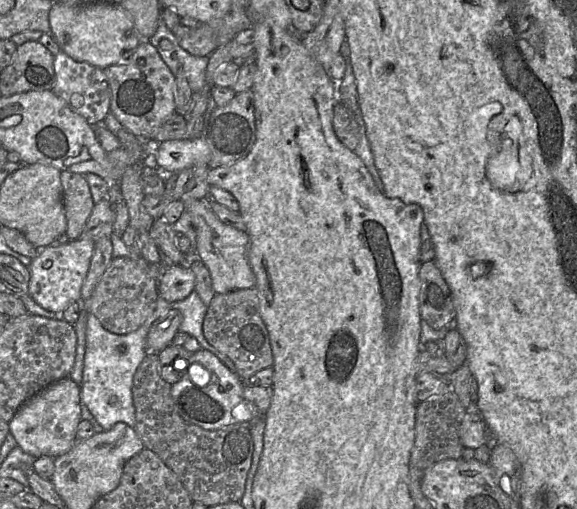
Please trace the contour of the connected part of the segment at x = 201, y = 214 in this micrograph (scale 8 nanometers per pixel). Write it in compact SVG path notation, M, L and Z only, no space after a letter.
M186 199L182 201L189 213L196 232L196 255L208 269L212 287L216 294L226 294L234 290L254 288L256 277L248 260L249 236L246 231L222 223L210 207L209 199Z

